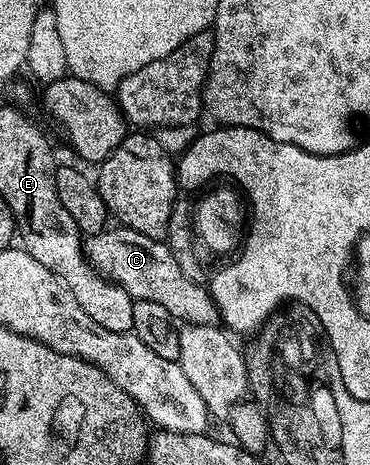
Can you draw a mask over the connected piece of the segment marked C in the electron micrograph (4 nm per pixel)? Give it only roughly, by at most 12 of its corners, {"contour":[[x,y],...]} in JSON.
{"contour":[[110,225],[86,260],[135,300],[214,325],[209,290],[163,240]]}

